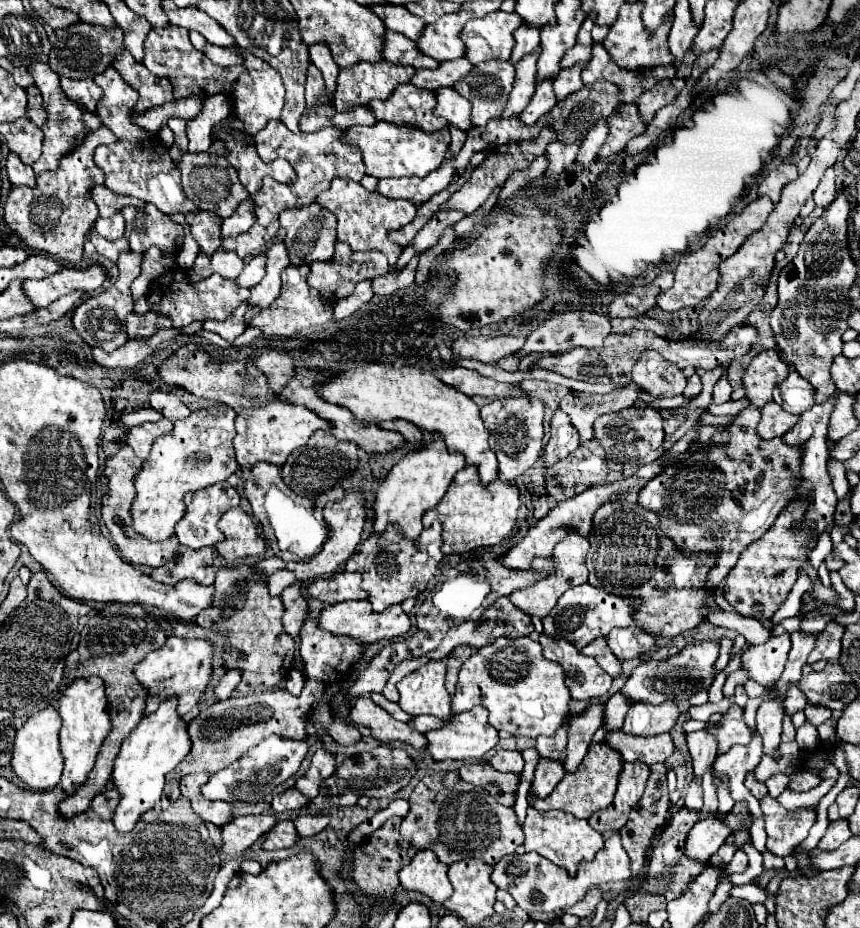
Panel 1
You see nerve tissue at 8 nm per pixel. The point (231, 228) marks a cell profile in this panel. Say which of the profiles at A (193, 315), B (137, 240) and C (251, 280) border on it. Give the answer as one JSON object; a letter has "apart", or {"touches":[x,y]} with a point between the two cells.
{"A":"apart","B":"apart","C":"apart"}

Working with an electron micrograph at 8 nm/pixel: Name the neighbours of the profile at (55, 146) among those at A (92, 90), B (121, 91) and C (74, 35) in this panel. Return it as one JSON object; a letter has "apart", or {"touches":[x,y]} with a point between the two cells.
{"A":{"touches":[72,99]},"B":{"touches":[99,117]},"C":{"touches":[53,70]}}

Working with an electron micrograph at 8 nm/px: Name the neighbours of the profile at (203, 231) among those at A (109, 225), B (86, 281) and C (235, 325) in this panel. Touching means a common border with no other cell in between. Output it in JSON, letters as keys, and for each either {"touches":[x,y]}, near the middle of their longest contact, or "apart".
{"A":"apart","B":"apart","C":"apart"}

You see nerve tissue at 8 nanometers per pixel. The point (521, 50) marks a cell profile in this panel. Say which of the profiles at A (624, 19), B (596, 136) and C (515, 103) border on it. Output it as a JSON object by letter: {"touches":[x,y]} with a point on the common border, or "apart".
{"A":"apart","B":"apart","C":{"touches":[526,55]}}

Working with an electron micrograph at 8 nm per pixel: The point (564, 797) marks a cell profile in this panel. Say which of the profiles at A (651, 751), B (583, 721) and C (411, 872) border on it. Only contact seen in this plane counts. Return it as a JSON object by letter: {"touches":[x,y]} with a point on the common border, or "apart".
{"A":{"touches":[613,748]},"B":{"touches":[580,763]},"C":"apart"}

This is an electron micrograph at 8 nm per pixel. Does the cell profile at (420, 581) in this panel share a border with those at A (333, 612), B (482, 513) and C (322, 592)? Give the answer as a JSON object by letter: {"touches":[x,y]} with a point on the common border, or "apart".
{"A":{"touches":[382,609]},"B":{"touches":[440,535]},"C":{"touches":[361,580]}}

